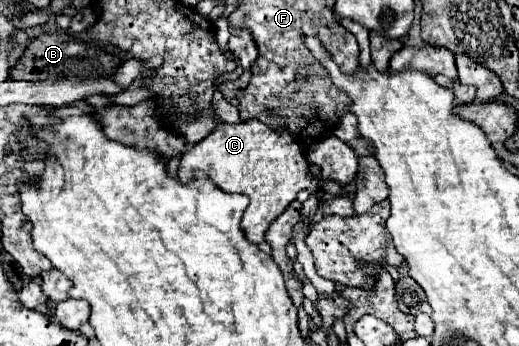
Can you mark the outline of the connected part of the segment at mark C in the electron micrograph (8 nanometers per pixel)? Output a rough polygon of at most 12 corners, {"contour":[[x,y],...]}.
{"contour":[[261,120],[219,122],[181,156],[249,196],[247,242],[261,244],[311,172],[297,142]]}

